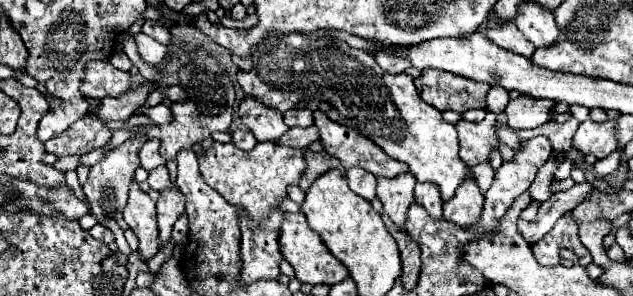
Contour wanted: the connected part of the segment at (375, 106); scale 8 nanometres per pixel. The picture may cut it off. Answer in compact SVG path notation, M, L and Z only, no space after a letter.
M323 30L313 32L317 38L305 38L301 34L287 34L283 38L263 40L261 48L253 54L253 68L249 72L237 72L237 82L245 96L259 98L265 106L285 114L291 108L309 108L313 112L325 112L333 122L349 126L373 140L391 158L401 160L409 166L419 182L433 182L441 190L443 202L455 196L455 190L469 178L469 166L459 158L459 140L455 124L443 120L441 110L425 104L417 96L413 76L409 74L387 74L379 68L373 54L365 50L355 50L341 40L331 40Z

